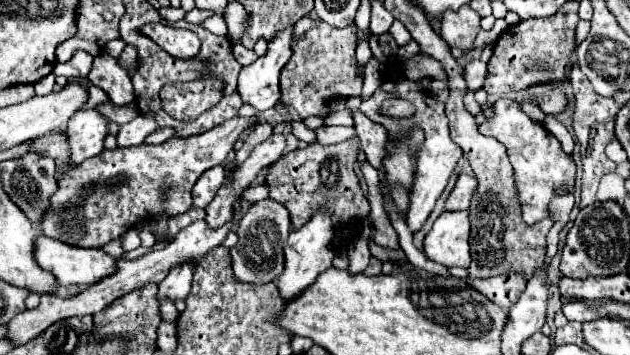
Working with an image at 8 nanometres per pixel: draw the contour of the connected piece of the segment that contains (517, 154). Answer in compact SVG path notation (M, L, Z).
M500 98L492 104L492 116L486 118L478 130L486 136L496 138L498 142L502 142L508 150L508 158L510 164L514 166L514 174L516 174L516 188L520 194L520 204L522 204L522 218L524 222L536 224L544 218L548 218L550 214L550 200L558 196L558 188L564 188L568 192L574 192L574 174L576 174L576 164L572 160L572 156L568 156L562 150L562 144L552 138L552 134L548 134L548 130L530 120L520 104L516 100L510 98Z

